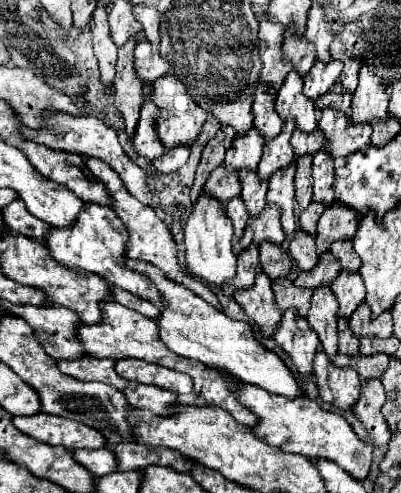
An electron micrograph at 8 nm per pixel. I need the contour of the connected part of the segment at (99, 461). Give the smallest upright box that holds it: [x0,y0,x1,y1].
[72,447,116,477]

